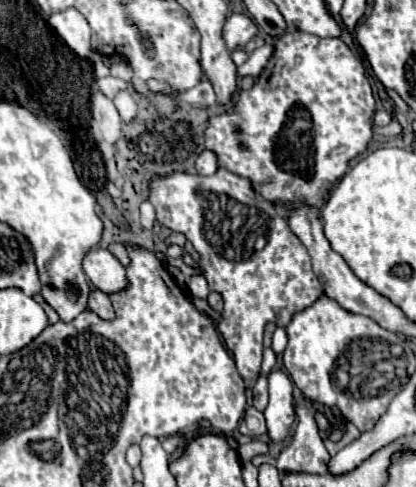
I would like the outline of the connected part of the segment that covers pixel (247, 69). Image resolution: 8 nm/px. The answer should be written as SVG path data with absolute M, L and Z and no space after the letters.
M269 44L257 48L253 54L249 54L247 62L243 66L239 66L239 76L255 76L257 78L261 74L261 70L265 68L267 60L271 58L271 54L273 54L273 46L269 46Z

